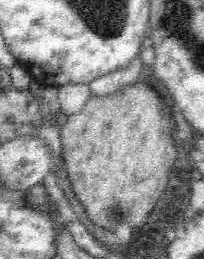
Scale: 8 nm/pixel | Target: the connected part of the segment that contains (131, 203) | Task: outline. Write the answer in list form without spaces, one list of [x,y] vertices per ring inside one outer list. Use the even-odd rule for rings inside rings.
[[[138,82],[107,96],[91,96],[79,113],[67,118],[67,122],[59,128],[64,169],[66,170],[66,176],[70,179],[70,188],[74,192],[74,196],[80,200],[80,204],[82,204],[90,222],[113,232],[117,231],[119,223],[127,223],[132,227],[132,232],[135,231],[135,233],[147,224],[146,221],[148,221],[150,213],[154,211],[156,203],[164,197],[164,191],[166,191],[166,185],[168,185],[168,175],[170,175],[174,161],[176,161],[177,151],[176,146],[174,146],[174,138],[172,138],[173,130],[177,129],[173,126],[173,121],[176,118],[176,109],[164,102],[163,94],[157,87]]]

